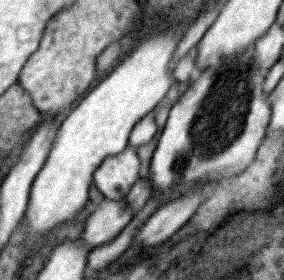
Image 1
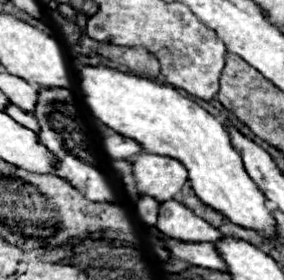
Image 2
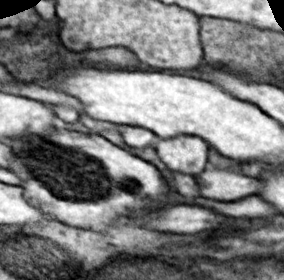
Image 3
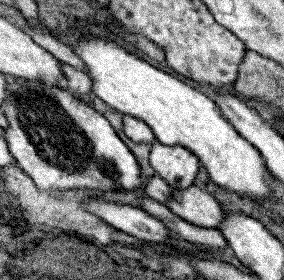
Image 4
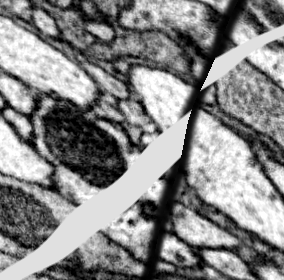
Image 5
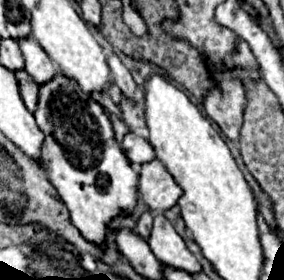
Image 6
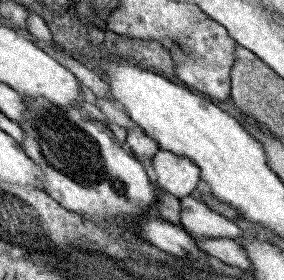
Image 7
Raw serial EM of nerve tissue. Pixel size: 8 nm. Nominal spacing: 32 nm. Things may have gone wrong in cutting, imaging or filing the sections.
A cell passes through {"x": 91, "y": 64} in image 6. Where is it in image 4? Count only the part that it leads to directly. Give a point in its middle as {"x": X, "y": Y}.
{"x": 1, "y": 46}

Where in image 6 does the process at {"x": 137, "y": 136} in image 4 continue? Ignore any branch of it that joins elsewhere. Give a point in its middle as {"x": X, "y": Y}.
{"x": 137, "y": 149}

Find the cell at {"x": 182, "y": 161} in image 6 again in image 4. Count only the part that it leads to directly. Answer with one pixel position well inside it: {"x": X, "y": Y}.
{"x": 178, "y": 113}

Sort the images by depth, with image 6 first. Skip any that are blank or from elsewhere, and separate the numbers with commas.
6, 5, 7, 2, 3, 1, 4

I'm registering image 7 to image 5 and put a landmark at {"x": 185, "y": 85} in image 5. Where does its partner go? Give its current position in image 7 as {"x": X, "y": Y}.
{"x": 174, "y": 89}

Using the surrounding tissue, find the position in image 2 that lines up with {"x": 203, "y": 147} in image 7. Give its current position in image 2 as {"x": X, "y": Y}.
{"x": 191, "y": 151}

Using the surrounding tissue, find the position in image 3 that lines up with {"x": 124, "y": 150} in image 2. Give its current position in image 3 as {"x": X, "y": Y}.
{"x": 146, "y": 142}

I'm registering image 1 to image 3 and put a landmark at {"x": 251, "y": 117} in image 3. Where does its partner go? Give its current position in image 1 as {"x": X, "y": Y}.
{"x": 42, "y": 190}

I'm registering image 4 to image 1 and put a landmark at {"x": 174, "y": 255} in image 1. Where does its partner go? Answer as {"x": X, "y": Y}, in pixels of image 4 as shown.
{"x": 142, "y": 260}

